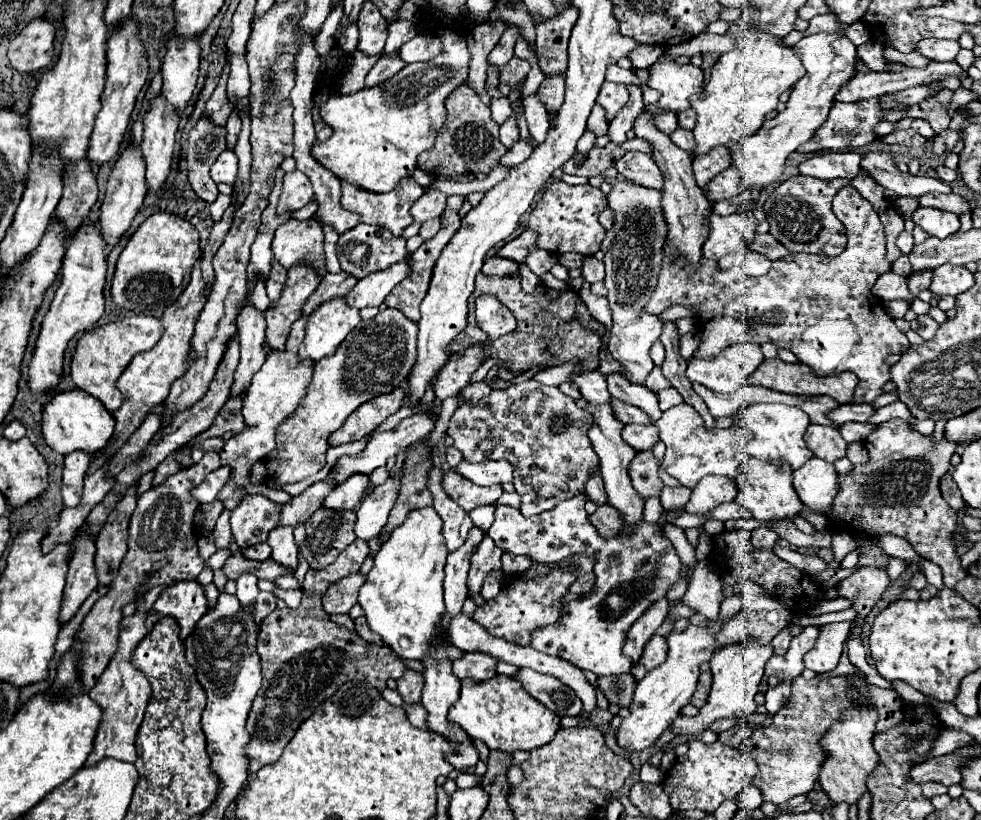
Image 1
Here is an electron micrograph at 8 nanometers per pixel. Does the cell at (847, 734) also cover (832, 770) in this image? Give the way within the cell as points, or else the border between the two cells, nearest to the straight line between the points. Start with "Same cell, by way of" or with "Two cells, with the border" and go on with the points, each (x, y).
Same cell, by way of (841, 766)

